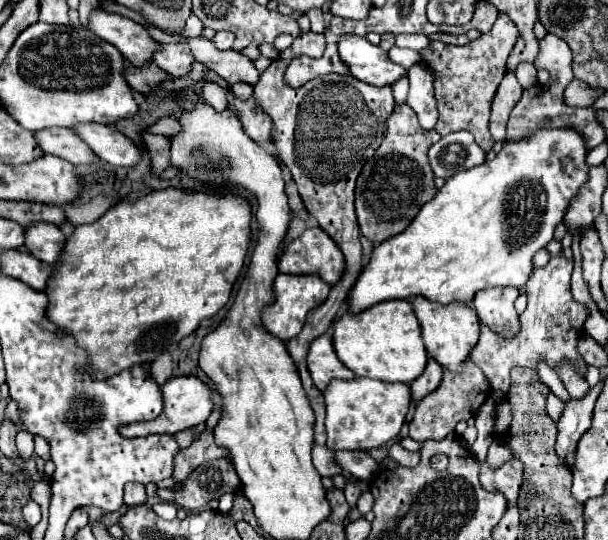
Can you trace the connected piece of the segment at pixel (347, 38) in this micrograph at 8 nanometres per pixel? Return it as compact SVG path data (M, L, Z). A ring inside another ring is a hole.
M345 34L339 38L337 48L351 74L373 86L393 84L397 78L407 74L401 66L387 58L387 52L381 46L371 44L365 36Z

